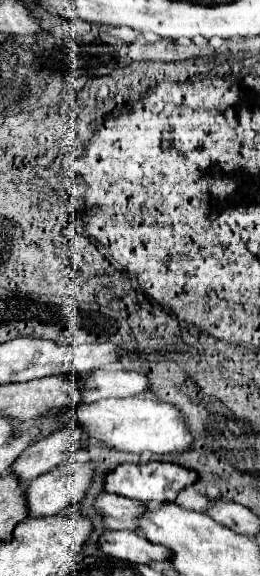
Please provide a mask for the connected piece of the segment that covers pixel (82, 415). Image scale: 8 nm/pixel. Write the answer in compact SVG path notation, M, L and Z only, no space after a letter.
M142 396L132 398L106 398L92 404L78 404L72 408L72 416L82 426L86 438L100 438L108 448L124 452L182 452L190 446L192 436L186 430L184 416L170 404L158 400L146 400Z

